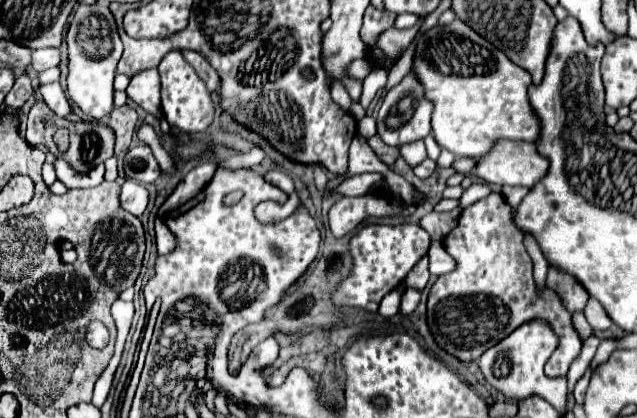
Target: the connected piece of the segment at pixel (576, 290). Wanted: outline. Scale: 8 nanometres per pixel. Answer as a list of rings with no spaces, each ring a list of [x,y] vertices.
[[[549,265],[547,287],[551,287],[563,299],[563,303],[569,309],[569,313],[583,311],[583,307],[585,307],[585,303],[589,299],[587,289],[583,289],[581,283],[573,275],[569,275],[569,273],[553,267],[553,265]]]

